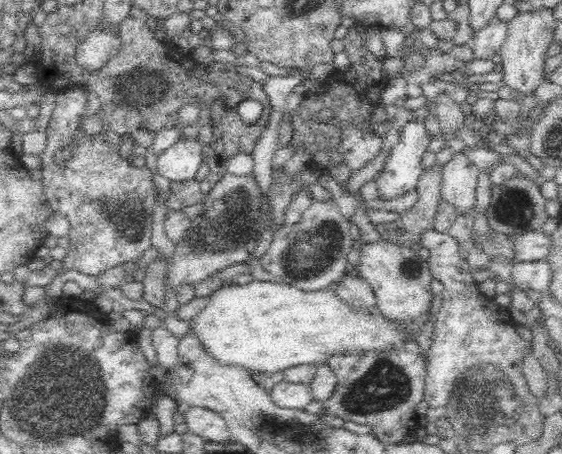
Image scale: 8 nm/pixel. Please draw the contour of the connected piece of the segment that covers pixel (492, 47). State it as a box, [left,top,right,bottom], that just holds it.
[471,18,508,60]

